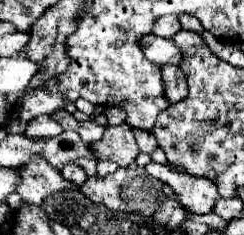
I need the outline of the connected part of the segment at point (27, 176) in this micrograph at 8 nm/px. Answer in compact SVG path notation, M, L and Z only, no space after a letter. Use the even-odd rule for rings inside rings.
M37 157L21 169L23 183L17 187L17 193L25 203L41 205L47 197L67 191L79 191L71 181L61 177L61 171L51 167L45 159Z

